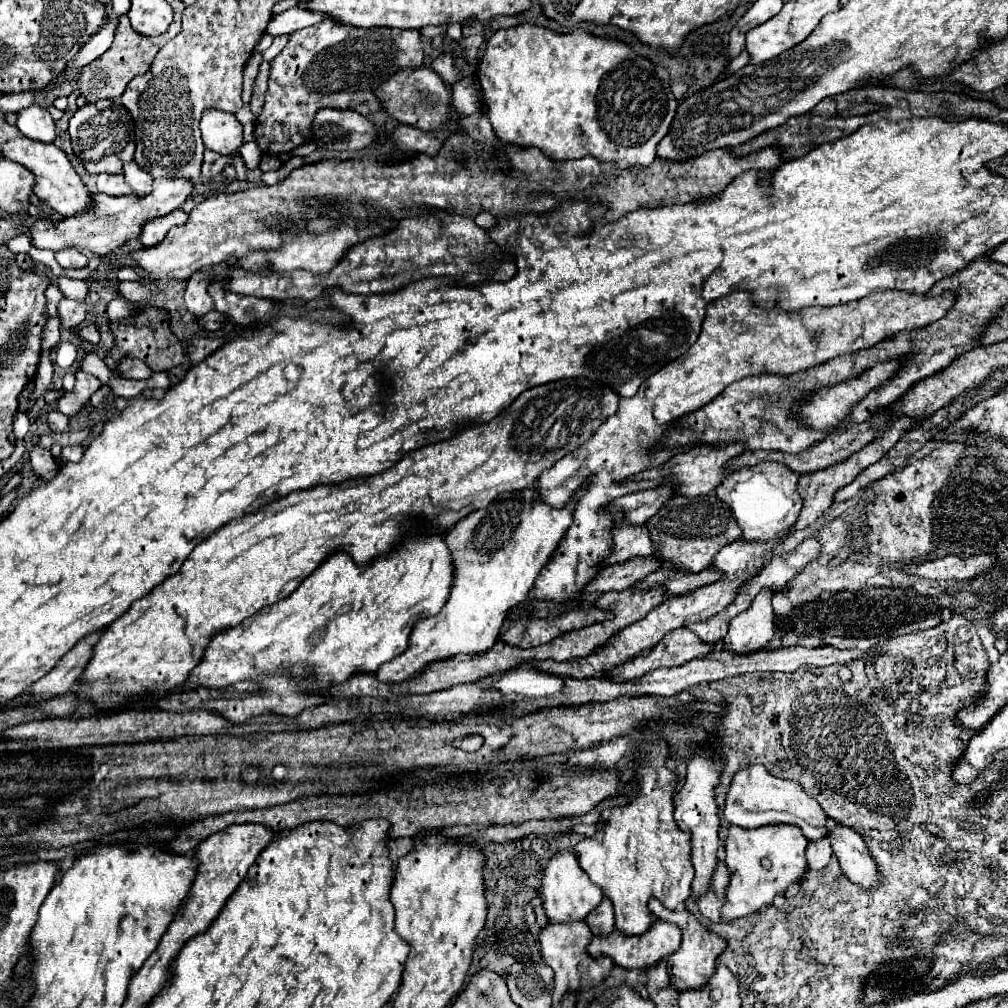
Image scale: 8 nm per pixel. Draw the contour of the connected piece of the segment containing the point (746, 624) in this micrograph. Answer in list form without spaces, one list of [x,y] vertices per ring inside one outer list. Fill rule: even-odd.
[[[760,591],[754,603],[730,621],[728,635],[724,637],[724,649],[736,653],[752,653],[764,649],[776,633],[776,613],[772,609],[774,591]]]

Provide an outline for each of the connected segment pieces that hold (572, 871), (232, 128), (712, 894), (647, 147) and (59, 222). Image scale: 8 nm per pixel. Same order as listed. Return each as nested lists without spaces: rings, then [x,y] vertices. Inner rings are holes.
[[[562,851],[562,853],[558,853],[550,859],[548,867],[544,869],[544,879],[542,879],[540,893],[544,895],[546,917],[548,917],[548,921],[554,921],[554,923],[584,921],[586,915],[590,911],[594,911],[604,899],[604,893],[580,869],[580,865],[576,861],[576,855],[572,855],[568,851]]]
[[[218,109],[204,111],[200,131],[204,145],[220,155],[232,155],[242,145],[242,123],[232,113]]]
[[[724,861],[718,863],[718,871],[714,875],[714,881],[712,881],[712,889],[698,901],[698,907],[700,907],[700,913],[710,919],[712,923],[720,923],[722,917],[720,917],[720,911],[726,903],[726,885],[730,883],[730,875],[728,875],[728,867]]]
[[[530,23],[498,29],[488,39],[486,53],[478,65],[478,81],[484,91],[488,119],[500,139],[498,147],[538,147],[558,161],[594,155],[600,161],[614,161],[620,167],[636,163],[650,165],[678,109],[672,89],[656,75],[656,67],[650,59],[640,57],[624,41],[596,37],[584,29],[556,33]]]
[[[156,179],[154,189],[146,197],[136,195],[122,195],[122,197],[110,197],[104,193],[96,193],[96,211],[88,209],[76,217],[68,219],[36,219],[30,227],[30,239],[32,245],[38,249],[50,249],[50,251],[62,251],[70,247],[78,247],[92,255],[108,255],[114,253],[118,247],[122,247],[126,241],[136,239],[142,231],[142,227],[156,217],[168,215],[170,211],[176,211],[182,207],[182,203],[188,199],[192,191],[192,183],[188,179]]]

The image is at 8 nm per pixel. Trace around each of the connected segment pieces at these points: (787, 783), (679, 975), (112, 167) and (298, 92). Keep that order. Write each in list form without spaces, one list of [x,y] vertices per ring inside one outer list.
[[[764,765],[746,767],[734,775],[724,803],[724,817],[728,823],[744,829],[756,829],[762,825],[780,825],[780,823],[796,825],[802,829],[808,841],[818,841],[828,835],[826,825],[828,815],[812,797],[806,795],[802,785],[790,779],[778,779],[770,775]]]
[[[650,899],[648,907],[650,907],[650,911],[654,913],[656,919],[674,923],[682,931],[682,947],[680,947],[680,951],[676,951],[668,959],[668,965],[670,965],[670,987],[674,987],[676,991],[688,991],[688,989],[694,989],[694,987],[704,987],[708,983],[708,979],[714,975],[716,967],[718,967],[716,959],[724,953],[726,941],[722,937],[718,937],[716,933],[710,933],[706,927],[702,927],[696,921],[696,917],[690,911],[686,911],[684,907],[670,911],[658,899]]]
[[[100,99],[98,103],[86,103],[76,109],[70,119],[70,139],[74,155],[90,173],[112,173],[122,175],[126,163],[132,161],[136,139],[134,139],[134,121],[130,111],[118,99]]]
[[[324,19],[318,25],[300,29],[290,35],[288,45],[282,53],[270,63],[270,79],[268,91],[264,95],[264,107],[254,123],[254,137],[262,151],[268,155],[290,153],[296,147],[308,143],[312,139],[312,121],[318,109],[350,109],[362,115],[372,115],[382,111],[382,103],[376,97],[378,85],[382,85],[390,75],[396,75],[400,67],[420,67],[422,65],[422,45],[418,29],[384,29],[370,27],[362,31],[362,27],[342,27],[334,21]]]

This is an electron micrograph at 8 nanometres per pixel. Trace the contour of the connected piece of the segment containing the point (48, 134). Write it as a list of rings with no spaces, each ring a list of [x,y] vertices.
[[[30,105],[18,113],[16,127],[22,131],[22,135],[26,135],[28,139],[34,139],[34,141],[52,143],[56,139],[54,119],[50,117],[50,113],[46,109],[36,107],[36,105]]]

